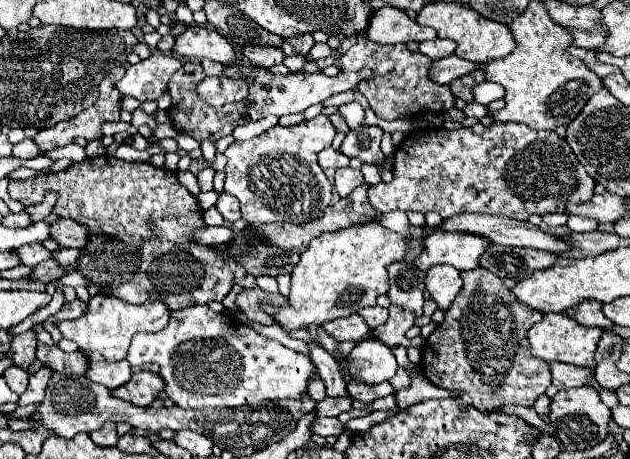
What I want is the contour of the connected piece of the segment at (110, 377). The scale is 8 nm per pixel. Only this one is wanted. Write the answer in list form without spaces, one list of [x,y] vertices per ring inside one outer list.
[[[84,350],[84,354],[88,356],[88,370],[84,372],[84,376],[90,380],[90,382],[96,382],[96,384],[104,384],[106,388],[114,390],[118,386],[122,386],[124,382],[128,382],[128,378],[132,376],[132,370],[130,370],[130,364],[126,360],[120,360],[120,362],[106,362],[100,354],[96,352],[90,352],[90,350]]]

